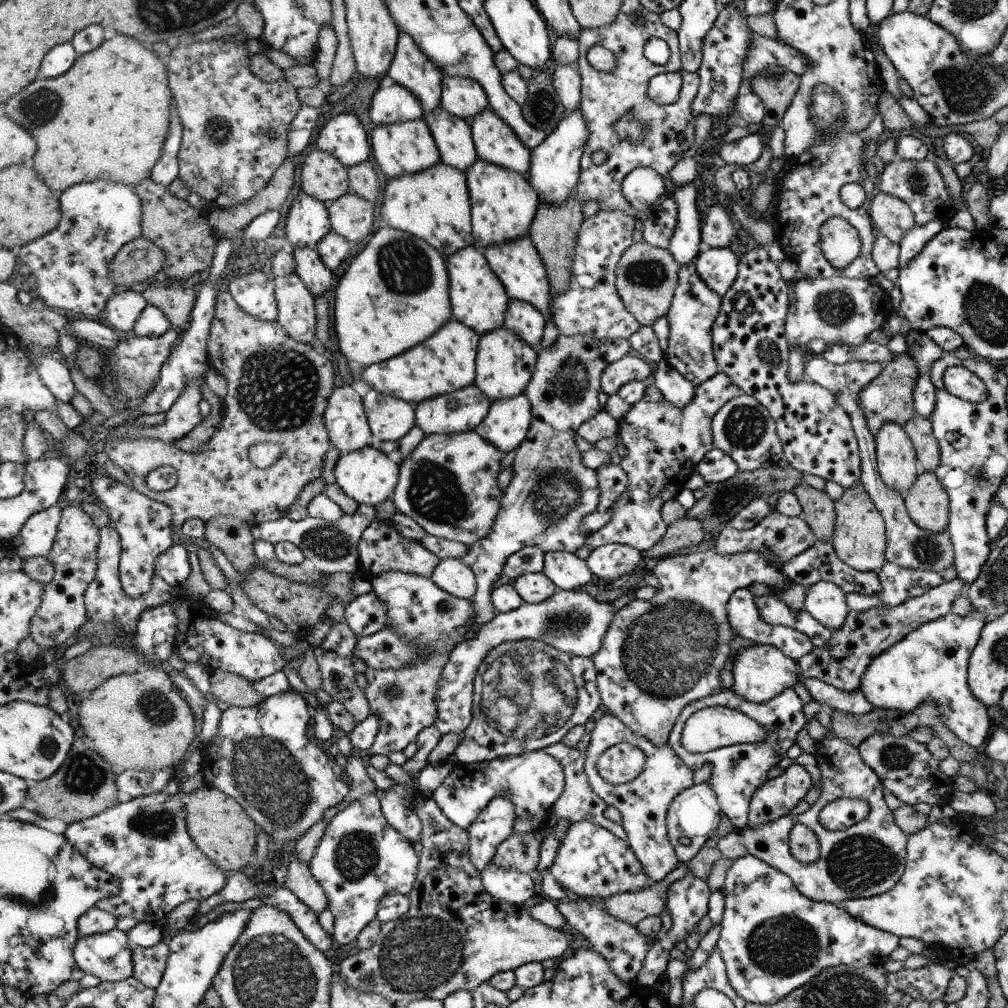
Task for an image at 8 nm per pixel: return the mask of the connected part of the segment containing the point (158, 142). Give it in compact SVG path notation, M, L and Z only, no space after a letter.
M116 36L112 40L105 42L96 52L82 56L76 61L74 68L65 75L55 79L36 80L26 90L14 95L8 102L6 112L18 124L27 128L39 142L39 151L35 158L34 167L40 173L40 176L52 187L57 194L62 194L69 188L82 183L93 183L102 179L115 183L122 183L128 186L138 186L151 176L154 166L159 162L163 150L163 144L166 142L168 132L170 132L170 118L172 108L172 98L174 93L170 88L170 74L166 67L165 59L172 53L171 45L165 44L165 41L154 44L152 51L147 50L136 44L136 40L126 38L126 36Z

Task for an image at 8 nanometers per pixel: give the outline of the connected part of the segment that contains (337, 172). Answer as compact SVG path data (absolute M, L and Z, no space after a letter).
M314 149L300 168L300 188L328 206L348 192L351 187L348 175L346 167L334 155Z

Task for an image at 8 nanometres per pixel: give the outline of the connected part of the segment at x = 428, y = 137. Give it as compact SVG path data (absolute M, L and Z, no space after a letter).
M423 118L376 125L371 141L372 154L374 154L380 170L384 172L388 179L426 171L427 168L436 166L442 159L439 155L439 147L435 143L434 134Z

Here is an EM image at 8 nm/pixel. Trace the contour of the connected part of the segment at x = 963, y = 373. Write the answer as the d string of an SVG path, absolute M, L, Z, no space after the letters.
M948 366L942 375L948 393L972 403L982 402L986 397L985 382L965 366Z

